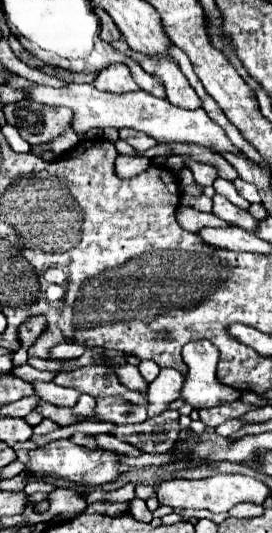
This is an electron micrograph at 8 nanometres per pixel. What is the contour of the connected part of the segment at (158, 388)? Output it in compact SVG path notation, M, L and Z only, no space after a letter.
M161 368L159 376L149 384L153 390L153 408L147 408L149 416L161 414L169 402L179 398L179 390L183 386L183 374L175 368Z

